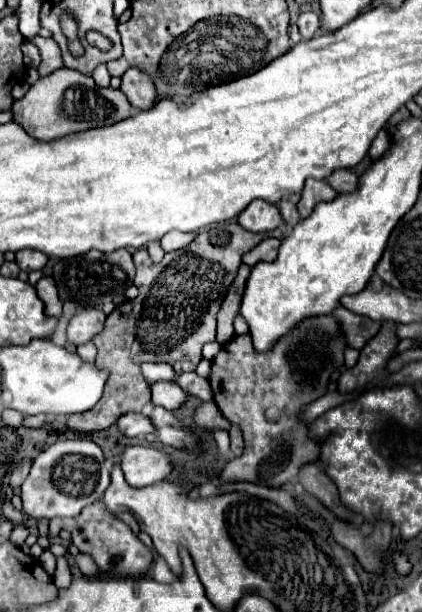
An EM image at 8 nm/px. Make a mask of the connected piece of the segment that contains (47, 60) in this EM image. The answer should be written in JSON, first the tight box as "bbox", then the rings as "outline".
{"bbox":[32,37,62,77],"outline":[[[34,37],[32,41],[36,43],[36,47],[40,49],[40,55],[42,55],[42,63],[40,63],[40,67],[38,67],[40,77],[50,75],[52,71],[56,71],[56,69],[60,69],[60,67],[62,67],[60,49],[58,49],[58,45],[56,45],[56,41],[54,41],[54,39]]]}

